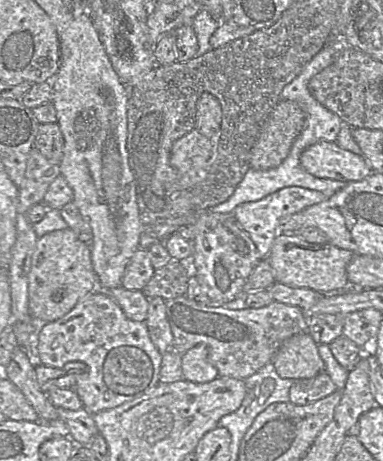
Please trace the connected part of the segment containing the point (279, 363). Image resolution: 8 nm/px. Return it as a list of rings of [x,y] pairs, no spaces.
[[[308,332],[295,334],[285,340],[272,362],[277,374],[286,379],[310,379],[325,371],[318,344]]]

